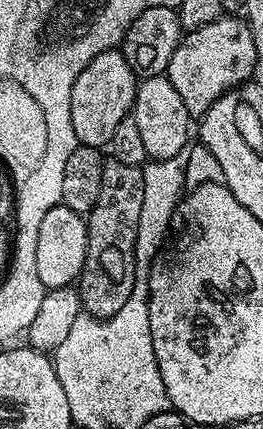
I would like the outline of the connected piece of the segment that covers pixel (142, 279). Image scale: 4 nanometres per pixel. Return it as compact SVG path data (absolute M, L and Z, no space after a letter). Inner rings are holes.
M192 142L185 144L175 157L165 160L148 160L143 165L144 200L138 217L137 241L134 245L134 285L127 302L139 303L143 307L143 319L149 319L148 277L151 266L162 250L165 233L170 230L174 213L186 188L185 168L189 165ZM183 191L183 192L182 192Z

